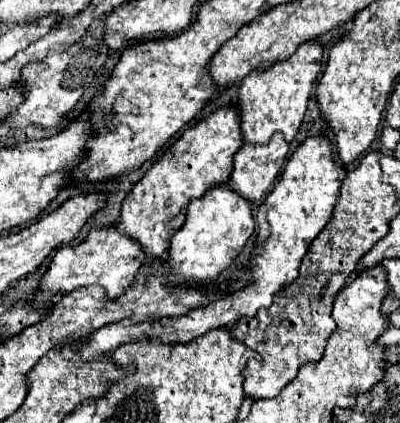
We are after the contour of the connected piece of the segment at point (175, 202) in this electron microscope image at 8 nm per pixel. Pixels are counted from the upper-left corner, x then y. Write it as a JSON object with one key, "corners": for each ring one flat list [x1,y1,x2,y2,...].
{"corners":[[219,108,193,128,187,128,127,194,115,228,139,242,147,258,159,258,169,248,171,236,183,226,189,200,201,198,213,186,229,180,233,154,241,144,241,118,235,108]]}

